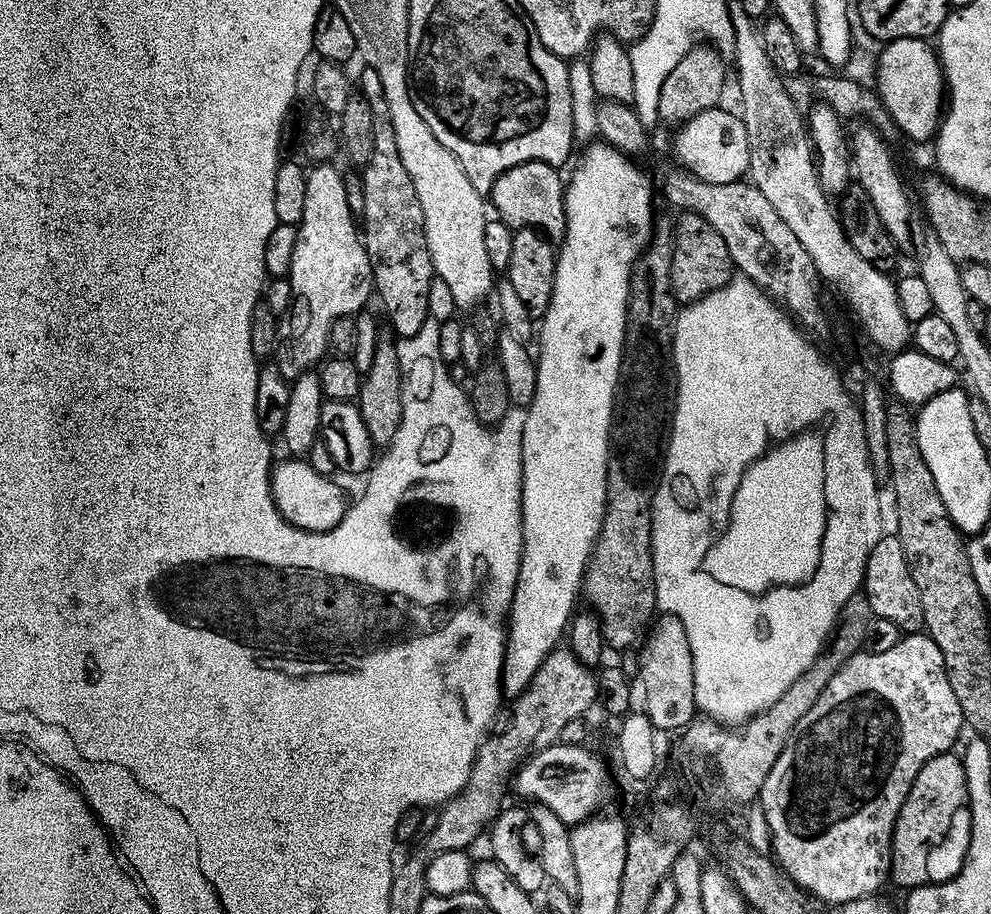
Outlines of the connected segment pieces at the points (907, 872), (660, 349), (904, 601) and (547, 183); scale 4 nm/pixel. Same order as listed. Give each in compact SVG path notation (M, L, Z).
M955 751L930 758L930 762L918 770L918 778L914 778L914 786L910 786L910 794L906 794L906 802L902 802L902 810L894 822L890 858L890 880L893 885L896 883L903 890L911 890L949 879L947 862L932 861L930 854L947 836L956 814L965 807L967 797L964 762Z
M657 223L648 247L632 267L628 322L624 331L624 357L620 363L616 403L612 405L612 430L608 433L604 521L588 564L584 567L582 596L583 599L588 599L587 607L600 619L604 642L609 649L639 645L658 612L652 561L652 495L656 493L660 475L664 473L668 438L672 434L672 413L676 406L676 363L672 361L672 343L676 337L678 301L672 294L670 282L673 243L673 225Z
M885 534L872 547L864 567L862 591L870 602L873 617L886 618L886 622L894 622L894 626L898 626L904 634L916 634L924 628L922 598L918 594L918 586L912 577L906 550L902 550L899 536Z
M531 160L514 165L501 172L492 181L490 204L496 207L495 215L509 228L535 228L553 241L564 239L564 189L565 181L555 167L546 162Z

